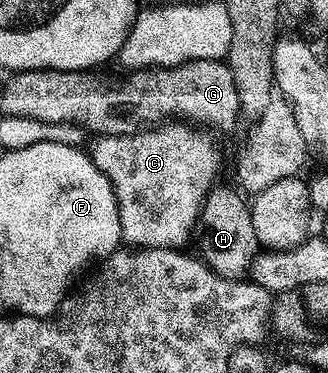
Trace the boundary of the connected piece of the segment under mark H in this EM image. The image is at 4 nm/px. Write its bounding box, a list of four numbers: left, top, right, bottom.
[196,183,260,281]

